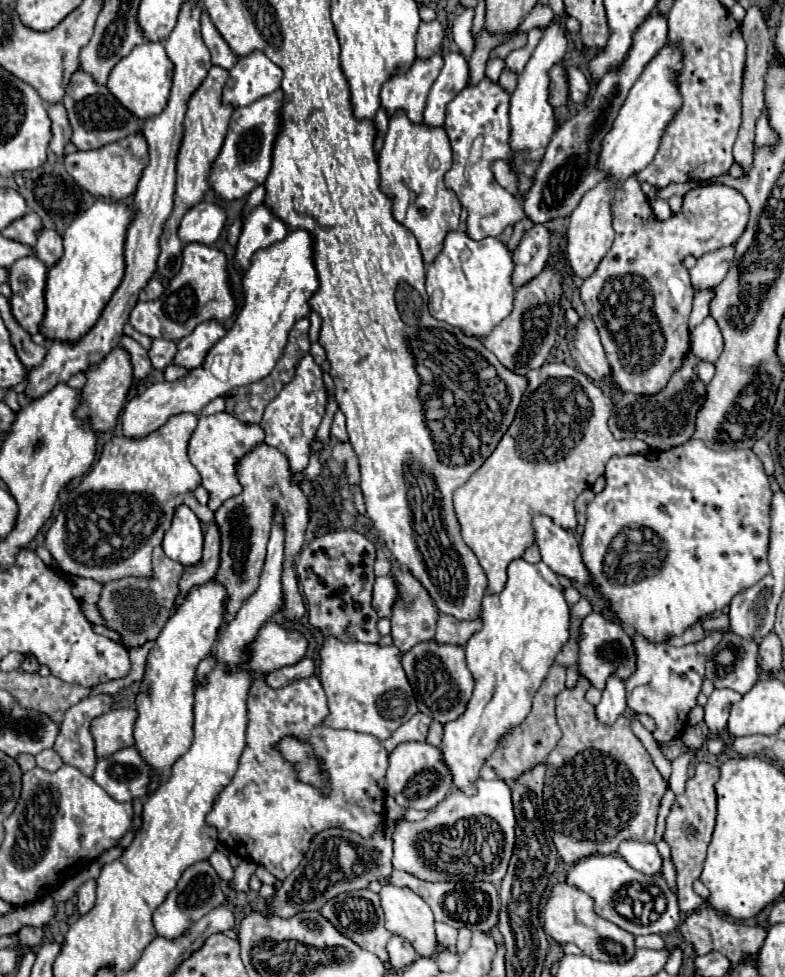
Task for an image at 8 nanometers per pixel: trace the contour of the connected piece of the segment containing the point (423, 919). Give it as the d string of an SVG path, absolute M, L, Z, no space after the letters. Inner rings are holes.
M384 886L380 892L380 898L382 898L382 908L384 908L386 928L390 930L390 934L404 936L414 946L418 956L434 958L438 954L438 940L434 932L434 916L432 916L430 906L410 888L398 888L398 886Z

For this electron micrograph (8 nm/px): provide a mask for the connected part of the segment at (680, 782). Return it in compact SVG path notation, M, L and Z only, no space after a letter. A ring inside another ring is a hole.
M686 752L672 762L672 776L668 780L672 792L684 792L684 784L688 780L688 764L692 758L694 758L694 752Z

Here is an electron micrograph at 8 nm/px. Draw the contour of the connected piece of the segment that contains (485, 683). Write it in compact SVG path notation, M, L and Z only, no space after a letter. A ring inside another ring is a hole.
M520 558L508 566L506 588L500 594L484 596L480 614L484 626L466 642L466 664L474 676L474 692L464 714L444 724L440 746L444 764L452 772L452 790L474 796L480 768L488 756L528 716L532 698L554 656L570 638L570 606L562 592L564 588L558 584L556 574L544 562L528 564Z

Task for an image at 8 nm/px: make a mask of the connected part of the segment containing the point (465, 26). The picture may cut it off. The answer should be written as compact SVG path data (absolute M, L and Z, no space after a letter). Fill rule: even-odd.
M464 10L464 12L454 20L454 26L452 26L454 42L458 44L460 54L462 54L466 60L470 60L470 56L472 56L472 52L474 52L474 40L472 40L472 34L470 34L472 16L474 16L474 10Z

